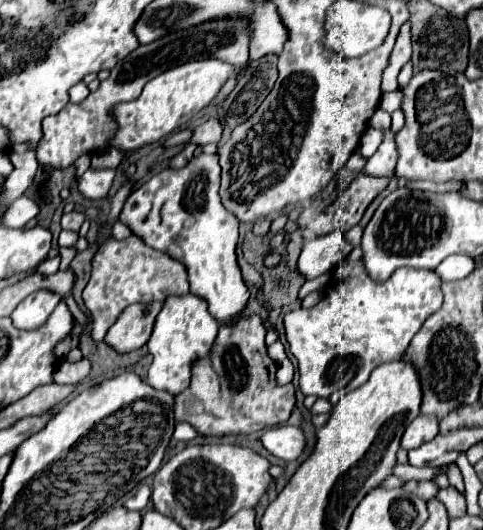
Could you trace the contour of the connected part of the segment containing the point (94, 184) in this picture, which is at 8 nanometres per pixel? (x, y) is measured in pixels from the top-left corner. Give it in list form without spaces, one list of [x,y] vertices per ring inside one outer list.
[[[89,169],[77,180],[78,189],[87,199],[104,199],[112,186],[115,174],[114,169]]]

